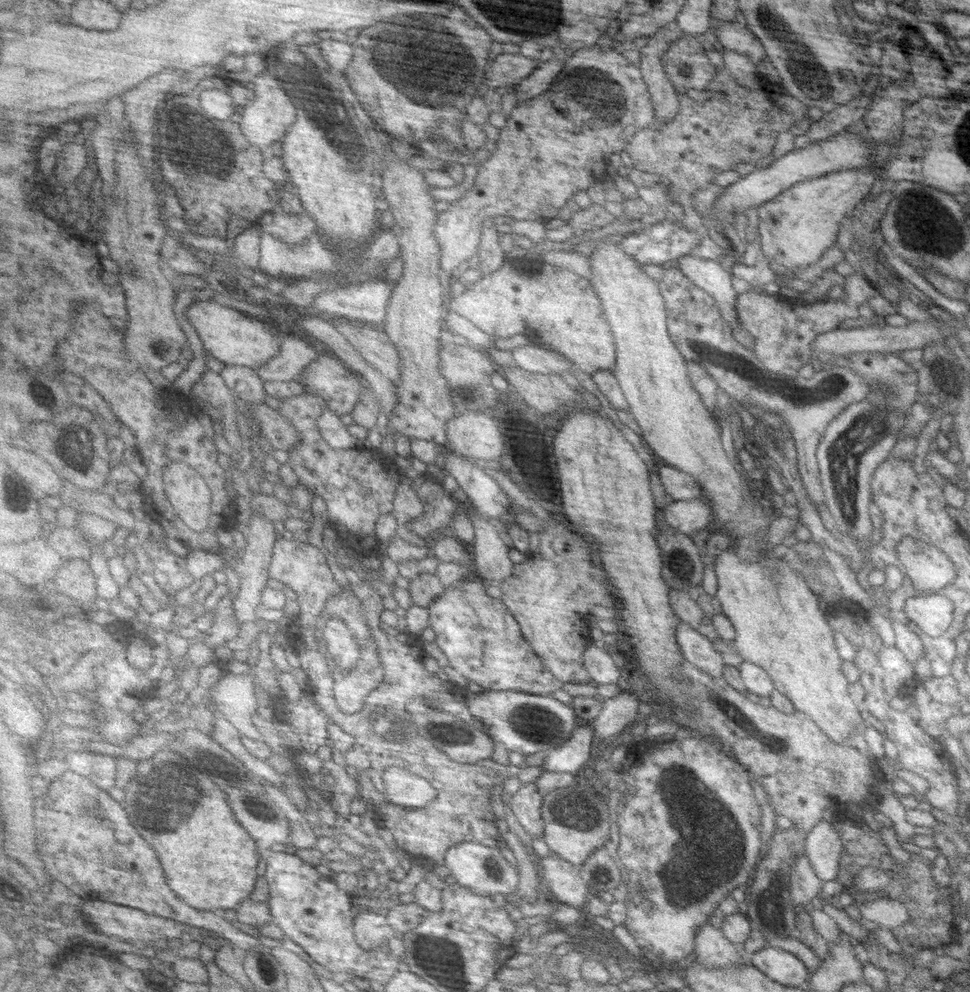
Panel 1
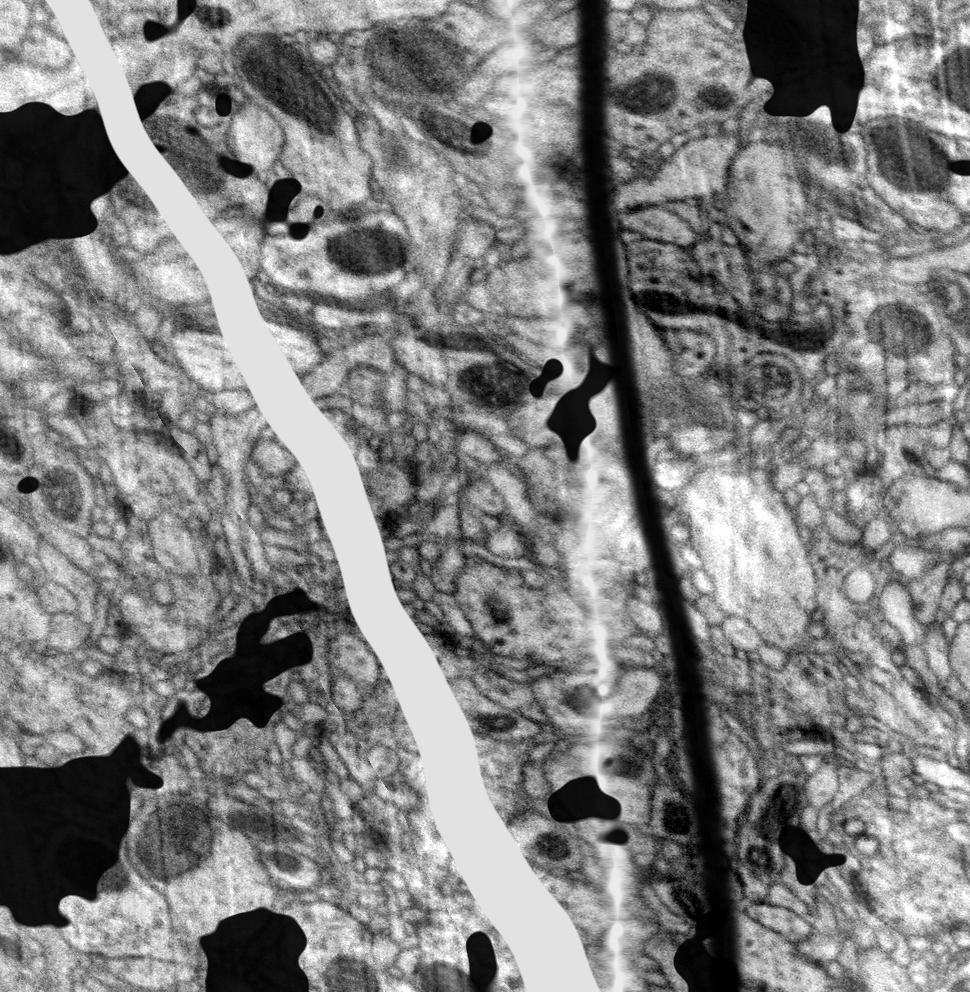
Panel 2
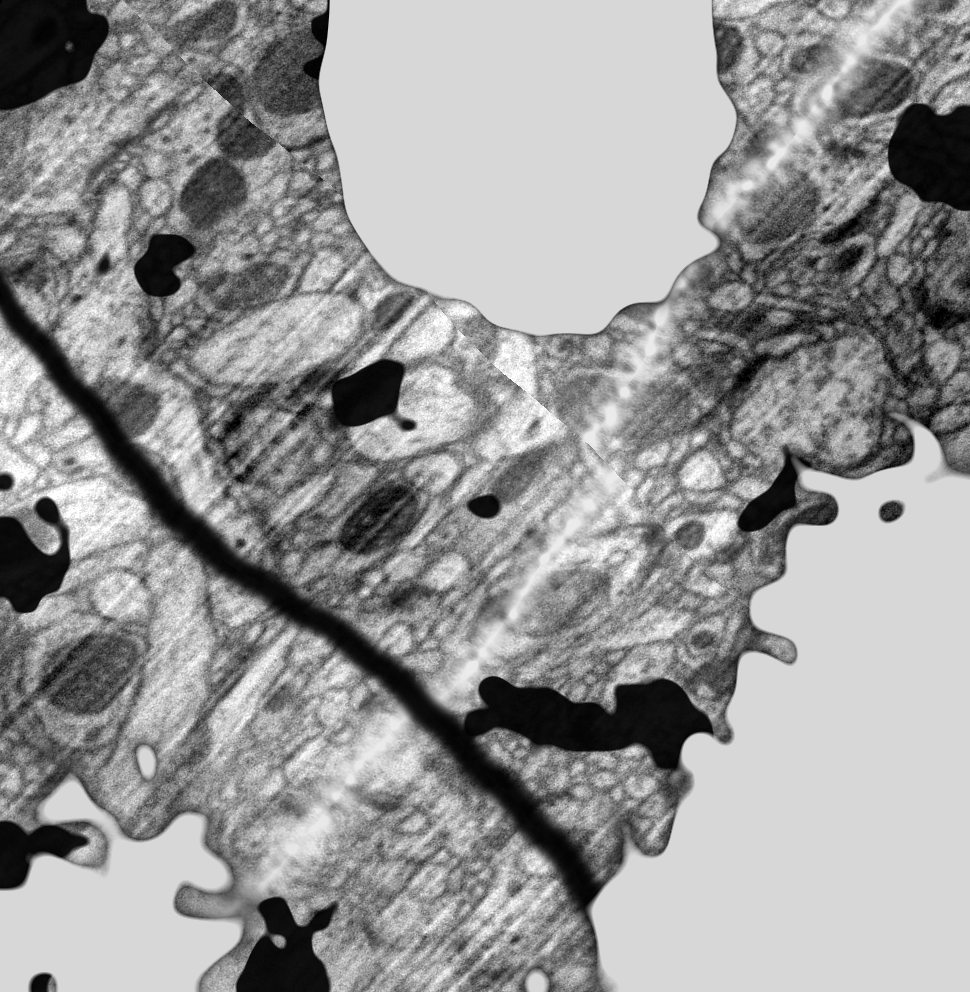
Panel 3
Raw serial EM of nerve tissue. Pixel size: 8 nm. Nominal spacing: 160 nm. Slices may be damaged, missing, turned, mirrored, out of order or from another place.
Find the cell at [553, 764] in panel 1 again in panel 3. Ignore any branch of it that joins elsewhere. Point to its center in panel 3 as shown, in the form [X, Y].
[704, 470]

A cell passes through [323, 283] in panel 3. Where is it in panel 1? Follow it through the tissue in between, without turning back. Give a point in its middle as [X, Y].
[709, 275]

